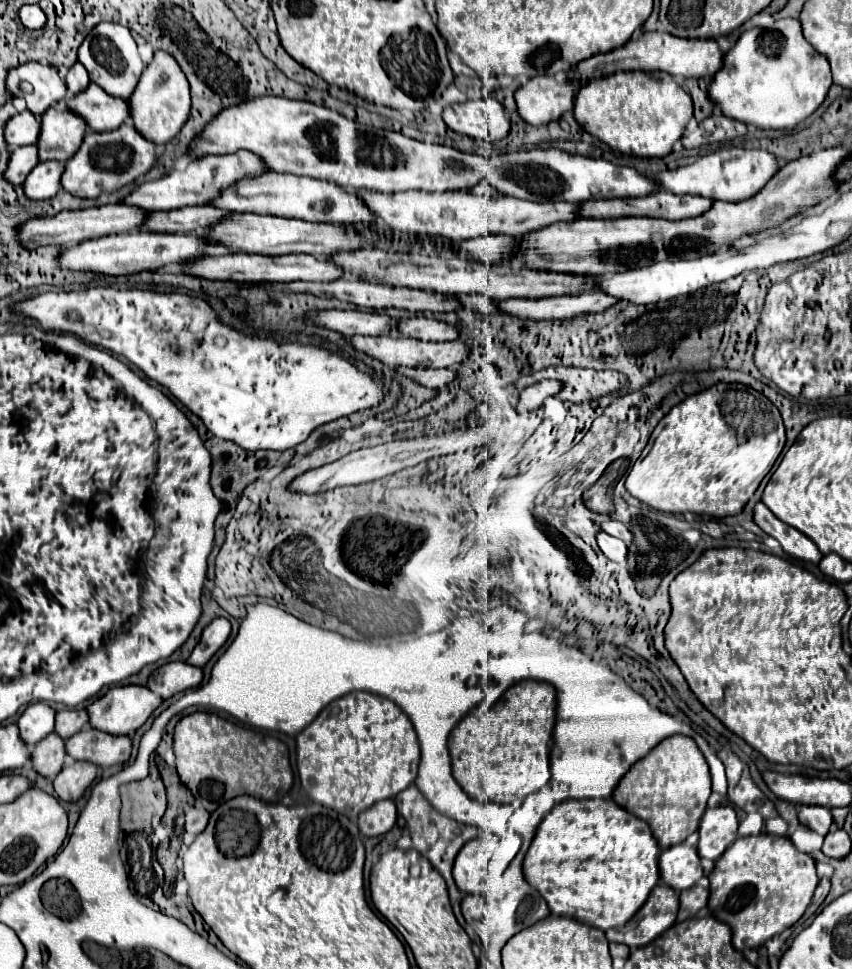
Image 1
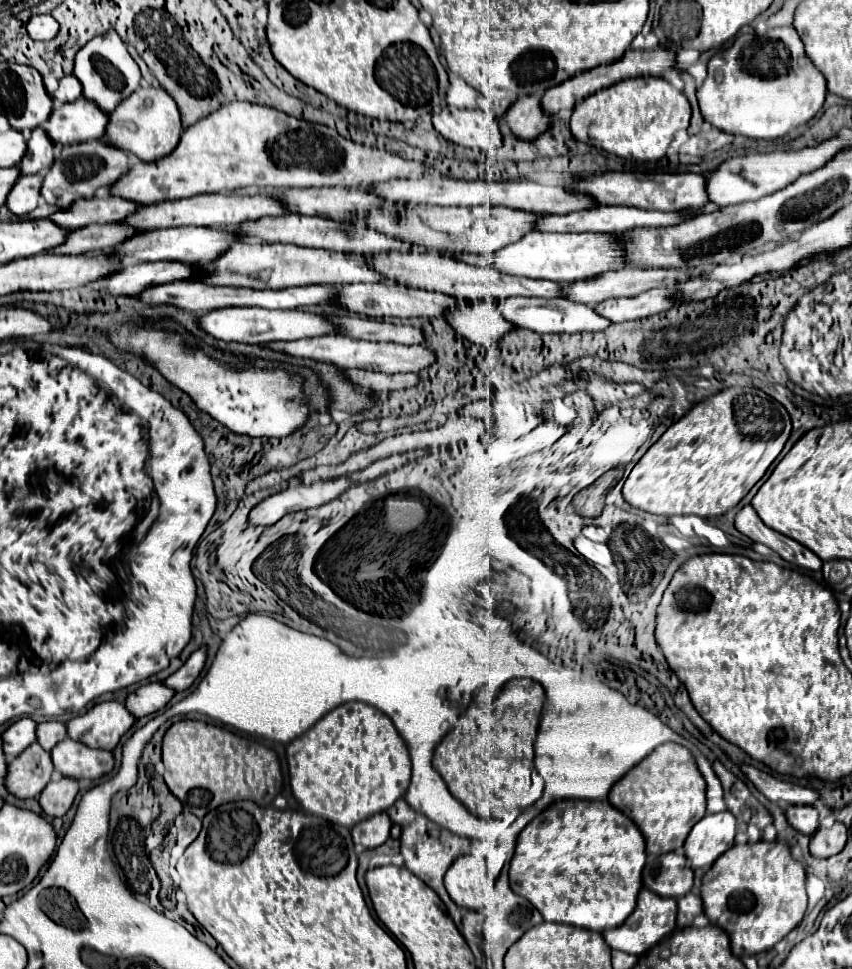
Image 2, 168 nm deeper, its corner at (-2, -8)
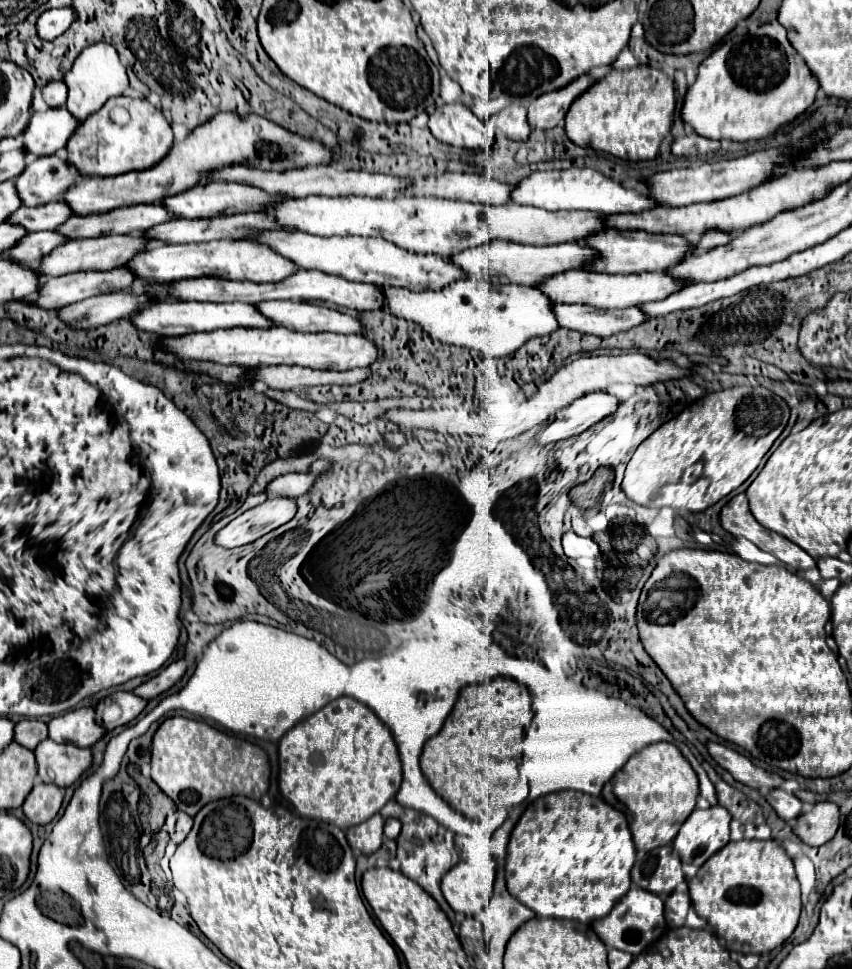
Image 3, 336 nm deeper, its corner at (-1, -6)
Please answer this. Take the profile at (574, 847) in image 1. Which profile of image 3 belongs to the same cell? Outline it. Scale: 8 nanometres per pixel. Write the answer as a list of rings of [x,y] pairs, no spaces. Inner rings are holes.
[[[558,791],[532,801],[512,829],[506,859],[506,885],[508,891],[538,917],[592,923],[606,917],[612,911],[612,905],[628,893],[634,859],[636,847],[624,813],[608,805],[602,797],[592,797],[580,791]]]

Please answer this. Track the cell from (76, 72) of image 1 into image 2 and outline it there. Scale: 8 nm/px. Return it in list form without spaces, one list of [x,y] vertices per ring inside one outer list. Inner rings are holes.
[[[73,75],[63,77],[59,81],[57,91],[53,93],[53,99],[57,103],[71,103],[73,99],[79,99],[79,97],[81,97],[81,83],[77,83],[77,79],[73,79]]]

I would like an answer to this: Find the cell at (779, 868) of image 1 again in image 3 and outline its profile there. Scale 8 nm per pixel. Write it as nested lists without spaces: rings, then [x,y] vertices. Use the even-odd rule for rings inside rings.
[[[774,839],[730,841],[698,869],[688,887],[692,907],[718,931],[728,951],[768,953],[780,947],[798,925],[802,909],[800,883],[792,859]]]

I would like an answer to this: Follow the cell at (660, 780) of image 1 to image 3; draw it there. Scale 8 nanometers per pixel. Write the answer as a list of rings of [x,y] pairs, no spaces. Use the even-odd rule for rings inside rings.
[[[652,743],[638,751],[612,777],[612,781],[604,785],[602,797],[628,817],[636,847],[648,851],[670,843],[694,811],[698,799],[698,777],[676,745]]]

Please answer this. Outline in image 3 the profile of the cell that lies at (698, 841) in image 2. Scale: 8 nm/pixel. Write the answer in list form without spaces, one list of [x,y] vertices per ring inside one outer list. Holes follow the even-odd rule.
[[[716,805],[710,809],[696,809],[680,827],[674,849],[682,863],[702,867],[716,851],[730,841],[730,813]]]

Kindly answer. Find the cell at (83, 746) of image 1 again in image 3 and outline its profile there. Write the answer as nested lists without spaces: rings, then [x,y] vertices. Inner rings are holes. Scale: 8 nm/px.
[[[46,739],[34,753],[38,761],[38,777],[44,783],[58,785],[60,789],[76,783],[82,773],[92,767],[92,751],[68,743],[62,745]]]

